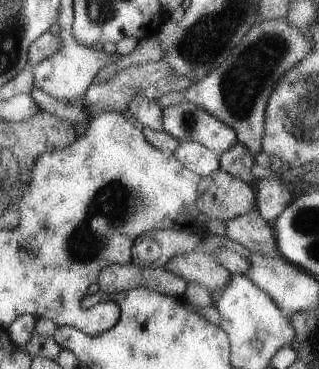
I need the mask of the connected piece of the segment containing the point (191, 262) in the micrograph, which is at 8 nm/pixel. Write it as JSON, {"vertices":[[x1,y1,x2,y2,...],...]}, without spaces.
{"vertices":[[191,251,169,259,164,269,188,283,195,282,211,293,214,290,222,292,233,276,223,268,209,253]]}

